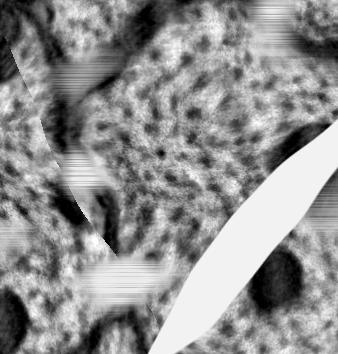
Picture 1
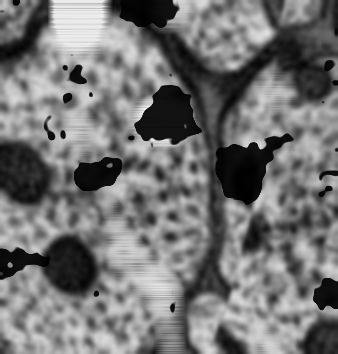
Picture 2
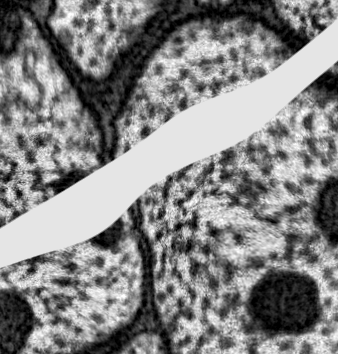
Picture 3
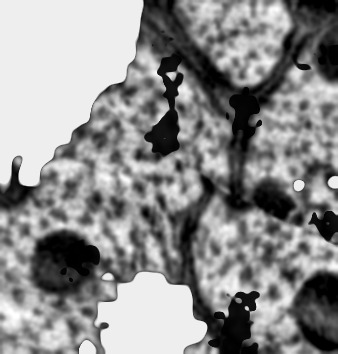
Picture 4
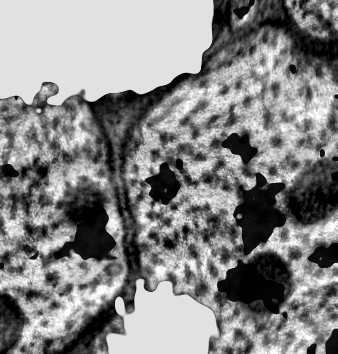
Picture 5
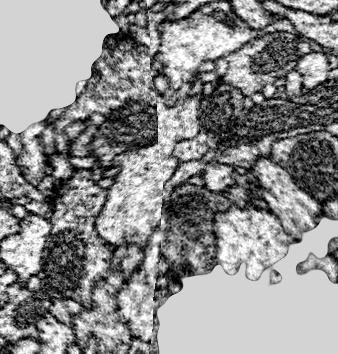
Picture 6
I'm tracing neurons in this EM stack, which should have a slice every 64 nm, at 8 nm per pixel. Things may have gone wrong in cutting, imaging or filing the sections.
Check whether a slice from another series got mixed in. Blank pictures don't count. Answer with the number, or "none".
6

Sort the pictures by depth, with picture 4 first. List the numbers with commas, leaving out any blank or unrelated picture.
4, 1, 3, 5, 2

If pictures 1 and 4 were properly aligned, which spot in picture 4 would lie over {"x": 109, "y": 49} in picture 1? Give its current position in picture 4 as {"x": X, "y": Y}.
{"x": 218, "y": 78}

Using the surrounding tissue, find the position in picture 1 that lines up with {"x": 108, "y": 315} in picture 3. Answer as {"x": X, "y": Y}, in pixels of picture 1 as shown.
{"x": 90, "y": 316}

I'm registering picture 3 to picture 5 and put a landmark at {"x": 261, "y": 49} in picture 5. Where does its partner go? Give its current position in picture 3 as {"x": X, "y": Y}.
{"x": 245, "y": 40}

